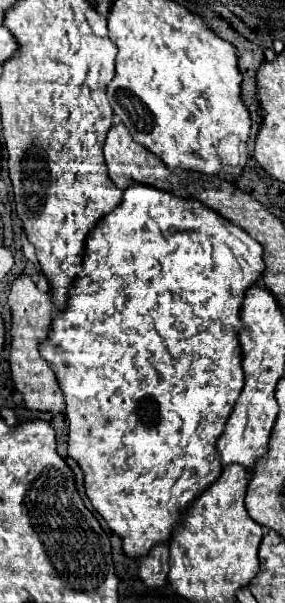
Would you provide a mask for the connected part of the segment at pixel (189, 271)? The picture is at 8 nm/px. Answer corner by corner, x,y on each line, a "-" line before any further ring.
131,183
129,187
125,187
123,191
123,199
121,203
107,215
107,217
101,217
101,221
97,223
97,227
89,233
87,241
85,241
85,259
83,259
83,267
81,267
81,273
75,277
71,289
69,289
69,297
67,297
67,303
63,309
57,309
55,311
55,317
53,317
53,323
51,323
51,331
49,331
49,337
39,345
41,349
41,357
51,365
51,369
55,371
57,375
57,381
61,385
61,391
65,393
65,417
68,421
68,455
71,455
83,469
85,473
85,489
87,489
87,497
91,499
93,507
103,515
103,519
107,521
107,525
111,527
111,531
115,531
117,535
123,537
123,551
129,555
129,557
143,557
151,551
151,547
155,547
157,543
165,543
169,537
171,537
171,531
179,519
179,511
183,507
187,507
187,503
191,503
195,499
197,493
201,493
205,487
209,487
221,473
221,463
219,463
219,457
217,457
217,439
225,427
225,421
229,417
229,413
233,411
233,405
243,389
243,367
241,367
241,347
239,347
239,339
237,339
237,333
239,333
239,323
241,323
241,305
243,305
243,299
245,299
245,293
249,287
257,285
257,281
263,277
263,271
265,271
265,261
263,261
263,247
251,239
247,235
247,231
243,231
239,225
231,223
229,219
223,219
223,215
219,215
217,211
211,211
211,207
203,207
203,203
199,203
197,199
179,199
177,195
171,195
169,191
159,191
157,187
143,187
141,183

